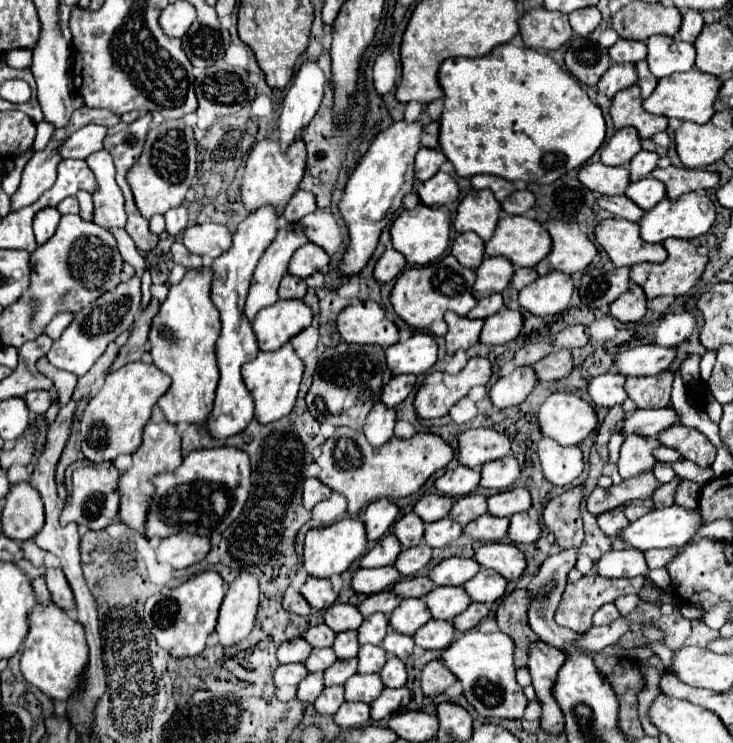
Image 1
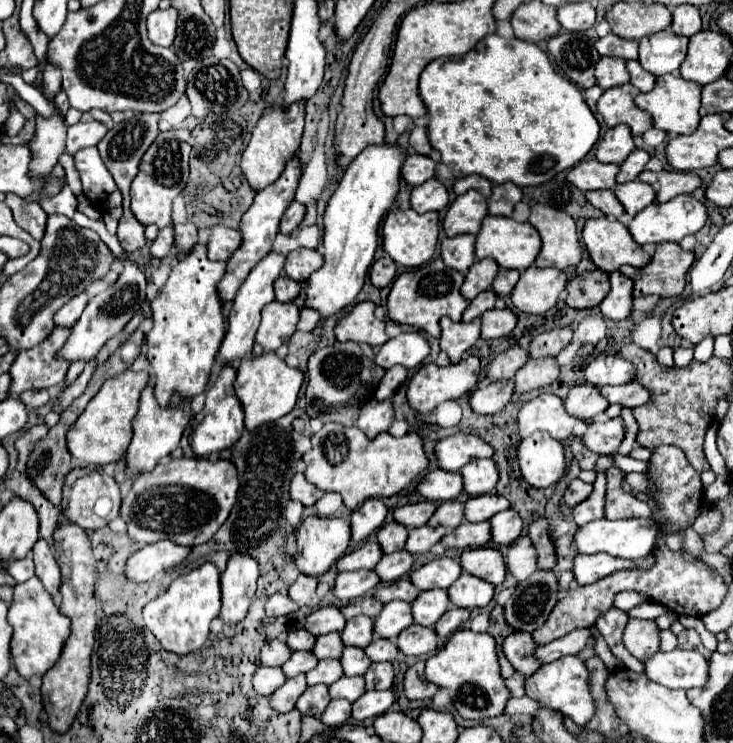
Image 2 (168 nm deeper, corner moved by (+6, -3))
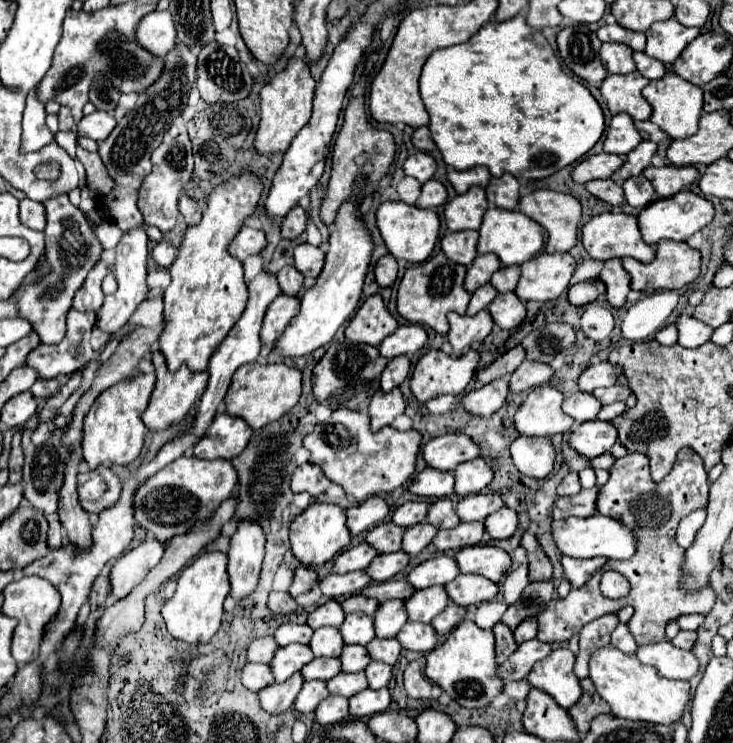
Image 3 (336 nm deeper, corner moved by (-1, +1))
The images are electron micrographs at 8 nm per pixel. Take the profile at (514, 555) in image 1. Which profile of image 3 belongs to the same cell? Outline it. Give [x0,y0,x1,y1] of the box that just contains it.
[455,546,511,582]

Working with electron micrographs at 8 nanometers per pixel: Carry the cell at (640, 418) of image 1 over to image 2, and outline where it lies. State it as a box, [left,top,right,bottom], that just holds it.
[582,416,624,454]

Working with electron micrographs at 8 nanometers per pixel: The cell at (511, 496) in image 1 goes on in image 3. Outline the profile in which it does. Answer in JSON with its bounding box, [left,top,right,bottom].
[457,494,503,522]

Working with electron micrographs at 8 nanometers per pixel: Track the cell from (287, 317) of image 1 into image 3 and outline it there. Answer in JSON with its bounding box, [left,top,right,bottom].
[261,292,299,360]

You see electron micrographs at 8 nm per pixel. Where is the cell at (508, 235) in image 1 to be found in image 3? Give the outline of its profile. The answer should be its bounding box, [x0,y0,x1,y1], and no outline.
[477,208,545,266]

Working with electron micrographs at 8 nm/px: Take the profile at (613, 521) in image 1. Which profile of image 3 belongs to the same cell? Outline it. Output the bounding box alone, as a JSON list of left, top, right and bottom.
[553,488,599,520]

